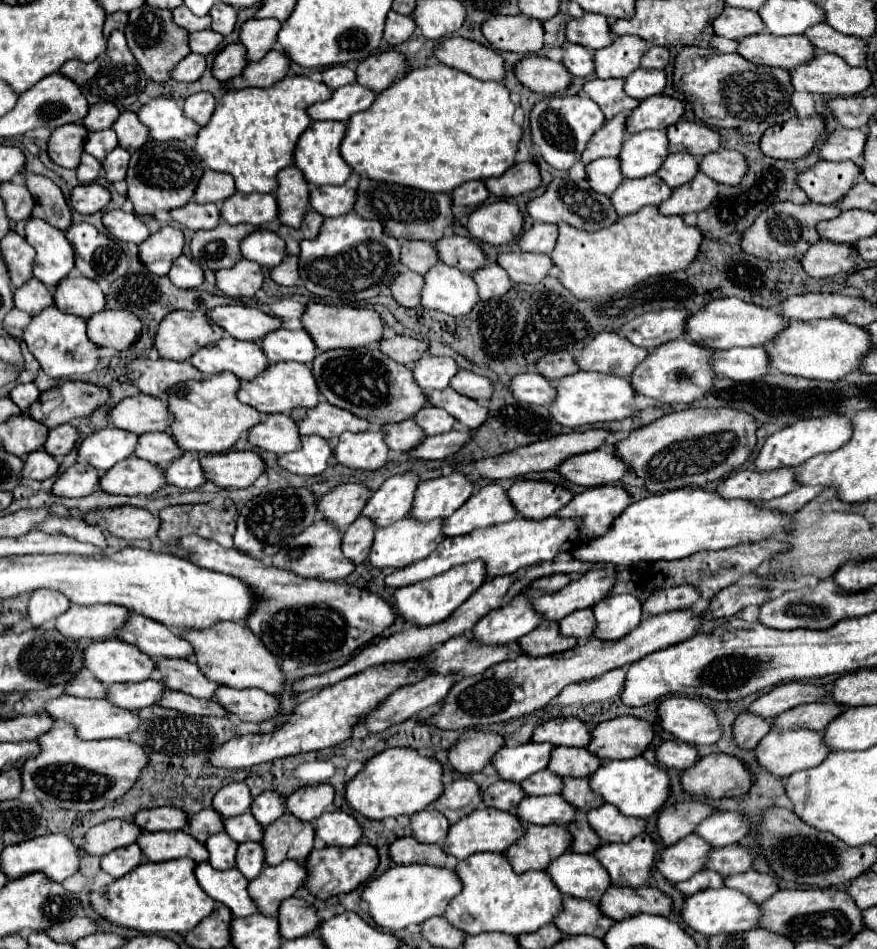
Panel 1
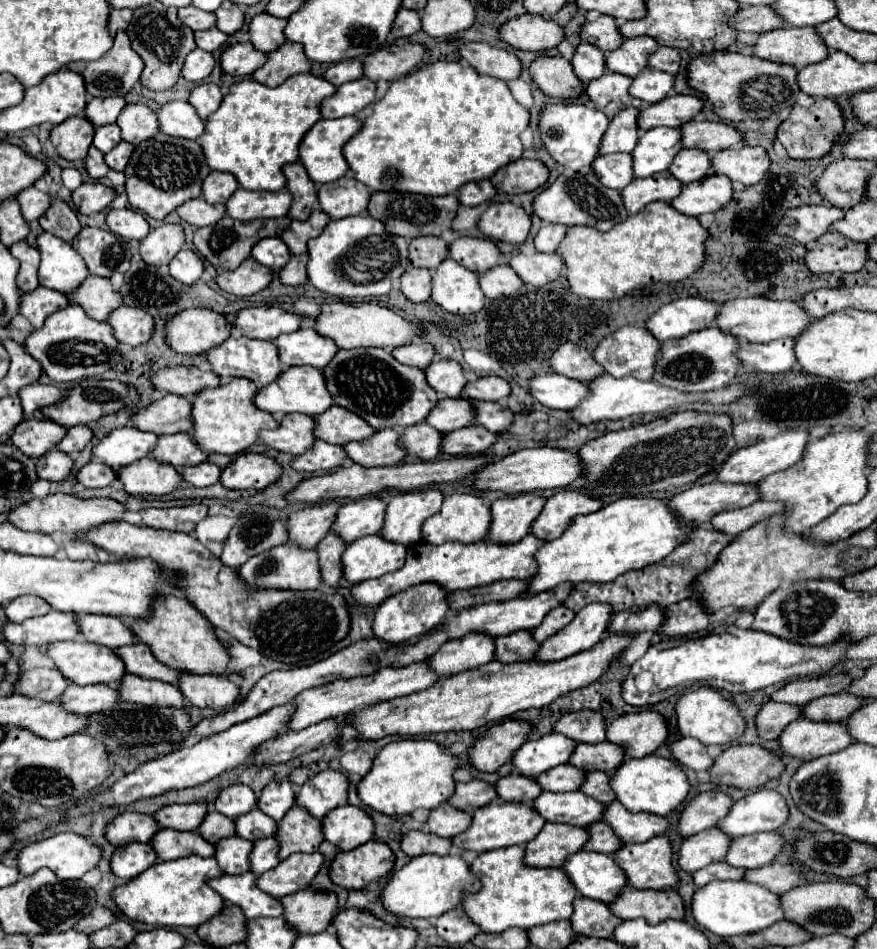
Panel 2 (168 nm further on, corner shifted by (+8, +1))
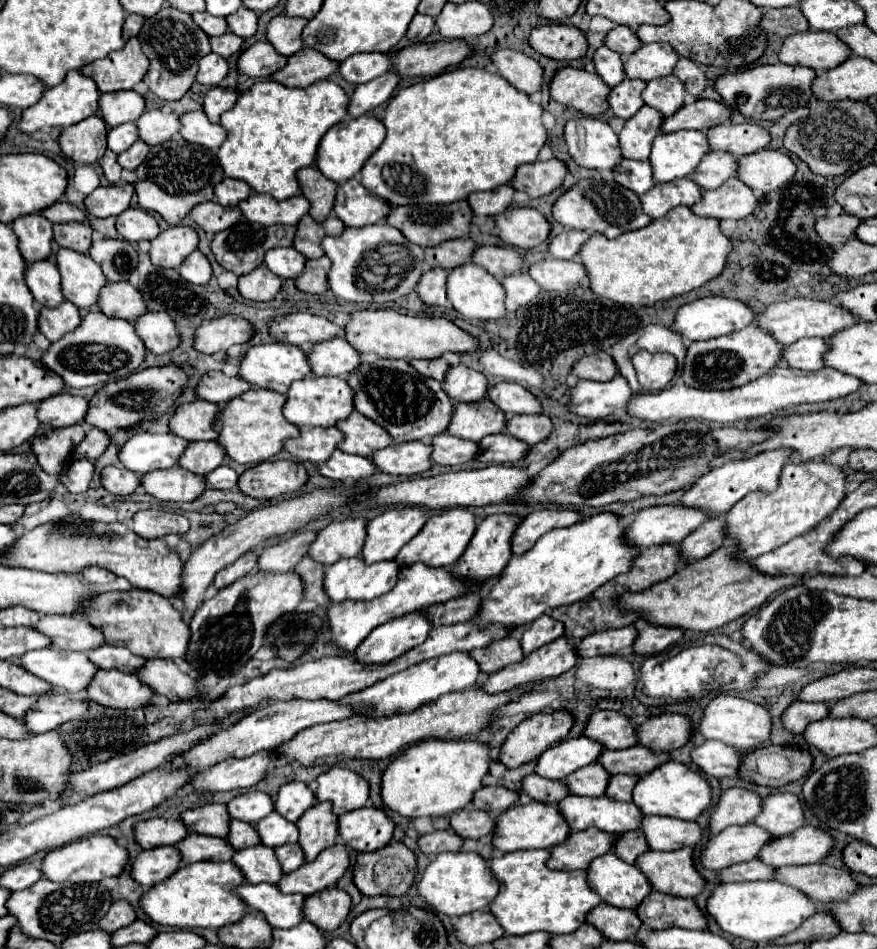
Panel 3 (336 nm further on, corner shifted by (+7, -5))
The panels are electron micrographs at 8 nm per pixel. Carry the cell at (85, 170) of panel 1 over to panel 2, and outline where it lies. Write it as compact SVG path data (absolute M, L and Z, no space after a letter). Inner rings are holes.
M94 146L90 148L84 166L86 166L86 170L88 170L88 174L90 174L92 178L104 178L106 172L110 170L110 168L106 166L106 162L104 162L104 154L102 154L100 150L96 150Z

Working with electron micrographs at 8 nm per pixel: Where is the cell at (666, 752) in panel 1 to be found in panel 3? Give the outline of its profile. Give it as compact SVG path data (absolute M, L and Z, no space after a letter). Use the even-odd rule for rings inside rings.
M711 740L693 746L691 760L703 774L721 778L721 776L735 776L741 762L741 754L729 748L727 744L719 744Z

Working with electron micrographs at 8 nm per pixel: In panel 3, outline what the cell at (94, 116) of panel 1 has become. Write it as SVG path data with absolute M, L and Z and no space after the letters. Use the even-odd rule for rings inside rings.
M133 90L101 94L99 98L99 116L109 128L115 128L125 122L135 122L137 116L145 110L145 100Z

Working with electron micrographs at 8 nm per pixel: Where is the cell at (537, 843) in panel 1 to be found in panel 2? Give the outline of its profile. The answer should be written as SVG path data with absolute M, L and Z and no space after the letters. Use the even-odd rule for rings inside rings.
M546 822L540 834L526 844L526 864L536 868L562 868L570 854L582 850L590 834L586 828Z

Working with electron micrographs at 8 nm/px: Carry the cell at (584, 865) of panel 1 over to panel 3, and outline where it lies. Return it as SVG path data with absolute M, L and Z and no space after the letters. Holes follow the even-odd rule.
M613 852L589 864L587 882L605 904L617 908L635 908L651 892L645 876L633 864L619 860Z

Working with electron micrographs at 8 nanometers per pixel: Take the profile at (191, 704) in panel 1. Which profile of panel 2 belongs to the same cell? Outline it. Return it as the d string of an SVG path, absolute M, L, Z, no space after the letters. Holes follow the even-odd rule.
M124 674L124 680L120 680L120 700L144 706L184 706L184 696L176 686L168 686L166 682L156 682L148 678L136 678L134 674Z

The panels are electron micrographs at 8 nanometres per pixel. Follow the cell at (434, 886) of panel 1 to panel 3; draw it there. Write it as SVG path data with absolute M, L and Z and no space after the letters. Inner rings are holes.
M445 852L437 854L425 868L421 882L417 886L419 896L431 906L437 914L447 916L463 916L475 910L485 910L489 902L497 896L499 884L493 880L489 866L475 852Z

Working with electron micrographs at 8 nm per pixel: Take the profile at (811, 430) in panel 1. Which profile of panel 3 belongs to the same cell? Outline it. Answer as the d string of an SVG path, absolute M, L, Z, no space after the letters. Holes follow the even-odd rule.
M777 448L777 450L769 450L769 452L749 456L745 460L723 462L723 464L715 466L711 472L703 474L691 486L691 490L687 490L687 494L679 502L683 506L697 506L697 508L705 510L711 518L717 518L719 514L725 514L727 510L731 510L749 492L755 492L755 490L771 492L771 490L775 490L779 484L781 470L783 470L783 466L791 454L793 454L791 448Z

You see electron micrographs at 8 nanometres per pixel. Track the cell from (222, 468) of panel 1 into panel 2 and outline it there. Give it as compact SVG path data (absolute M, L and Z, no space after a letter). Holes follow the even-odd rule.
M242 454L224 468L220 482L232 490L266 488L282 476L282 466L264 454Z

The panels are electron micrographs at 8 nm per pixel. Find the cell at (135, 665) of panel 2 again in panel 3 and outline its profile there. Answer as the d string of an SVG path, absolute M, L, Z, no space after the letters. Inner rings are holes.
M103 644L101 648L93 650L89 654L89 658L99 666L99 664L105 664L101 666L103 670L121 670L121 672L137 672L139 668L145 666L145 658L141 656L135 656L131 654L127 648L117 648L117 646L109 646L109 644Z

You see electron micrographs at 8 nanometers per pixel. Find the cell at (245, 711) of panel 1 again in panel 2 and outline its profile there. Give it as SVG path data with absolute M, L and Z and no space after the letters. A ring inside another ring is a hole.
M182 672L180 682L176 686L196 708L212 708L212 710L232 708L240 698L238 684L228 680L226 676L216 676L216 674L198 676Z

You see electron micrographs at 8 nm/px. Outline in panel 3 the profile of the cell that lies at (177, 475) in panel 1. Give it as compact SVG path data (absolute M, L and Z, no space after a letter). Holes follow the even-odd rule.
M219 466L219 468L215 468L213 472L209 472L209 474L205 476L205 482L207 482L207 486L211 486L211 488L231 490L231 488L235 488L235 484L237 484L237 472L231 470L231 468L227 468L227 466Z

